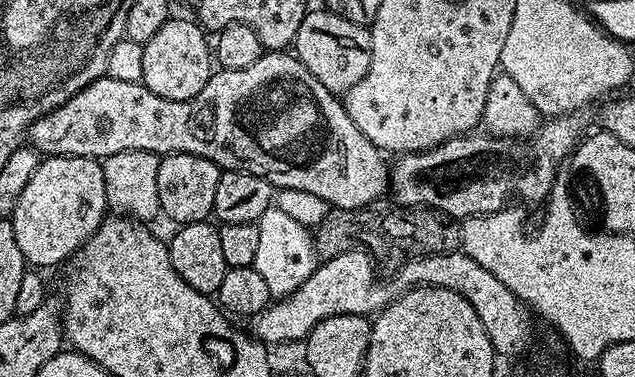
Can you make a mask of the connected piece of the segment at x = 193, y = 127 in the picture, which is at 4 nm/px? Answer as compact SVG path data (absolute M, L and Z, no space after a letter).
M287 50L264 51L263 56L257 58L257 62L253 62L253 66L245 66L241 70L224 68L212 71L209 82L205 82L205 87L201 89L201 94L188 100L161 98L153 94L153 90L149 90L142 82L121 82L112 76L103 76L89 86L85 86L77 94L73 94L69 102L57 106L52 112L33 122L29 129L29 144L36 152L47 156L84 156L90 160L106 158L122 152L153 152L160 158L172 152L188 152L213 162L221 170L257 174L257 178L265 178L265 182L269 182L276 190L288 188L291 192L304 192L307 196L316 196L331 208L365 208L374 205L382 197L379 195L382 192L386 193L389 188L389 164L388 161L383 161L384 153L376 144L369 142L369 138L365 138L361 130L357 130L353 118L349 118L344 101L336 93L325 90L325 86L321 86L321 82L317 82L317 78L309 74L309 70L299 61L299 57Z

